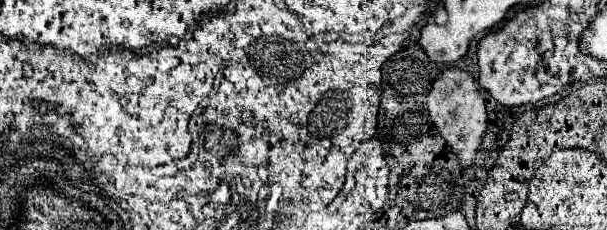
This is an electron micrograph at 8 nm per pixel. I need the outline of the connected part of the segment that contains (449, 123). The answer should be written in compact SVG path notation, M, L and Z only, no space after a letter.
M447 67L441 77L435 81L431 93L427 95L427 107L433 125L437 127L439 135L447 141L453 155L459 159L459 165L463 169L471 167L475 163L477 151L481 147L483 135L487 131L487 111L485 101L479 91L479 85L475 83L473 75L467 71L461 71L457 67Z

